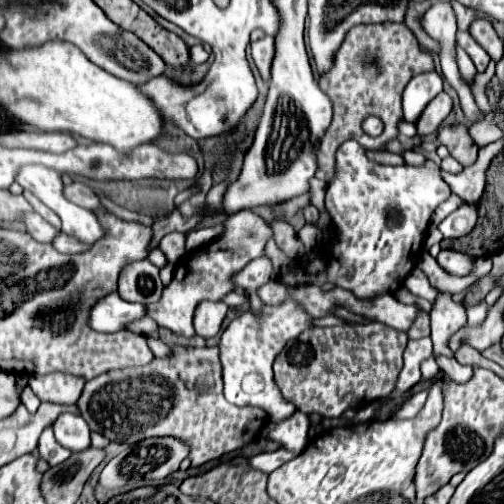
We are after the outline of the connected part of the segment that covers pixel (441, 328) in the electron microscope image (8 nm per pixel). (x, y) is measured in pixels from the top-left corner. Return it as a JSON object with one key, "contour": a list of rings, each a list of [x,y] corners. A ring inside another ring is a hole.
{"contour":[[[440,292],[431,309],[431,339],[434,356],[453,357],[451,349],[445,347],[447,339],[467,323],[467,313],[463,305],[453,303],[452,294]]]}

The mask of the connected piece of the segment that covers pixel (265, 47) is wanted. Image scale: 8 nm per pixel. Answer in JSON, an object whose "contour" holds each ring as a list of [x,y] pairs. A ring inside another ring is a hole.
{"contour":[[[263,37],[259,41],[251,43],[251,55],[253,61],[261,73],[261,77],[265,81],[269,81],[269,73],[271,73],[271,63],[275,57],[275,39],[273,37]]]}

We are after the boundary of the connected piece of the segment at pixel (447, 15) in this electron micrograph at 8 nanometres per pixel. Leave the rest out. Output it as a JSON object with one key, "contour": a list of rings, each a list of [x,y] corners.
{"contour":[[[449,1],[433,3],[427,9],[427,13],[423,15],[423,29],[429,33],[429,37],[433,37],[441,45],[439,59],[441,59],[443,77],[457,91],[467,123],[469,125],[481,123],[485,119],[485,115],[477,107],[477,103],[473,99],[473,93],[471,93],[469,85],[463,81],[463,77],[459,73],[459,67],[457,67],[457,59],[455,59],[457,19],[455,19],[455,11],[453,11],[451,3]]]}

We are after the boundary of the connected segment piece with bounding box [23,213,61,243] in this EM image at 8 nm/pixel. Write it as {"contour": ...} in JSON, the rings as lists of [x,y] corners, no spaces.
{"contour":[[[37,213],[25,215],[23,225],[25,225],[27,233],[29,233],[33,239],[37,239],[39,243],[53,243],[55,237],[61,233],[59,229],[55,229],[53,225],[49,225],[47,221],[43,221]]]}

